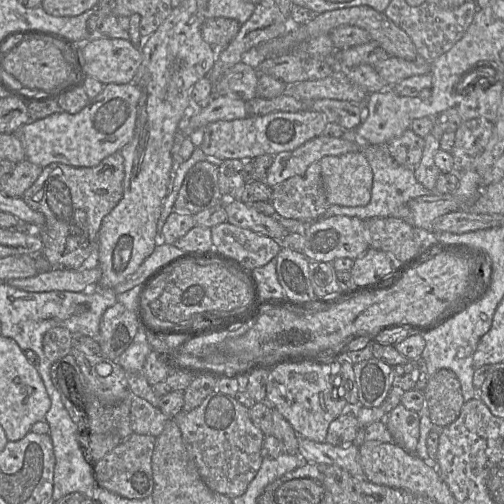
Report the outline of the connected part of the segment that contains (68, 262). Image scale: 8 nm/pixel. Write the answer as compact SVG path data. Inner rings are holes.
M120 152L111 154L94 167L52 163L42 169L22 199L45 216L45 225L39 234L43 242L41 255L52 268L82 269L89 264L103 218L123 197L124 177L124 159Z

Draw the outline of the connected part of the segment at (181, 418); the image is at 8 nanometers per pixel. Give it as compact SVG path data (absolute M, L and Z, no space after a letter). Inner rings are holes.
M214 391L200 406L189 412L182 410L173 419L207 487L231 499L244 494L261 467L261 448L265 438L264 433L252 423L249 409L233 396Z

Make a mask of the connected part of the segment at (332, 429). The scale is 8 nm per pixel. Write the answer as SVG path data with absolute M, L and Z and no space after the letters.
M347 403L341 414L330 423L325 442L335 446L352 444L360 428L358 412L361 407L360 403Z

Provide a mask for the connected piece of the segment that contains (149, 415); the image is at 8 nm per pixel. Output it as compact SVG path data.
M134 396L130 408L130 423L134 433L151 435L157 438L168 421L159 408L151 405L147 400Z

